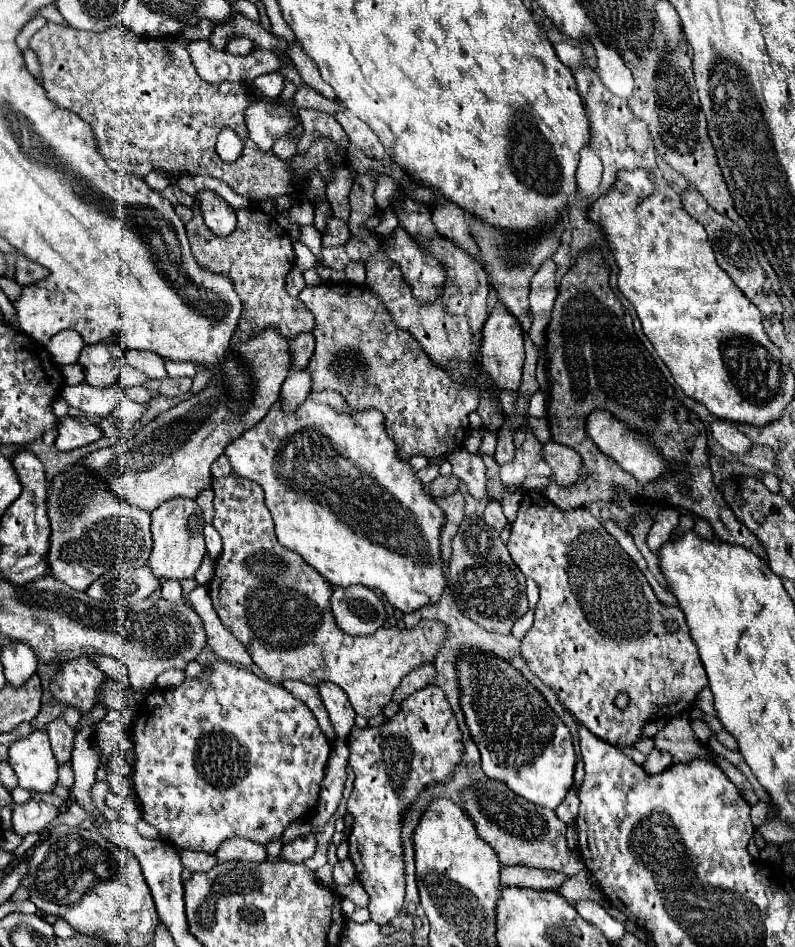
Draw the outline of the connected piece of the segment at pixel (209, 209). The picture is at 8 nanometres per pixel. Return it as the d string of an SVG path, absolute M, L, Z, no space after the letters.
M201 192L197 194L197 200L201 204L203 220L213 234L227 236L231 230L235 230L235 210L221 196L215 192Z

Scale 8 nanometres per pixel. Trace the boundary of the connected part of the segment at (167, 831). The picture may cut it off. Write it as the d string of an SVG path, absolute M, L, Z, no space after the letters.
M217 660L213 664L205 666L205 672L195 678L185 678L183 684L167 690L153 690L143 698L143 704L139 704L139 716L133 724L133 744L135 744L135 774L133 774L133 788L139 798L139 804L143 808L143 820L151 826L155 826L161 834L161 838L179 850L193 850L193 852L207 852L213 854L221 842L229 838L247 838L251 842L259 842L267 846L271 840L279 838L283 830L295 822L295 820L307 820L311 818L317 798L319 798L319 784L325 778L325 764L331 754L331 742L323 736L319 724L315 722L315 716L307 706L289 694L279 684L273 684L271 680L263 680L257 674L253 674L247 668L241 668L231 662Z

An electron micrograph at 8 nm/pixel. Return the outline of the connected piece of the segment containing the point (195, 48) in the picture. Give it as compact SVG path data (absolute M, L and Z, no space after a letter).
M203 40L189 42L185 48L193 60L197 74L211 84L237 82L251 86L257 76L277 72L281 66L281 60L273 52L261 48L255 48L247 56L231 56L225 50L217 52L209 48L209 42Z

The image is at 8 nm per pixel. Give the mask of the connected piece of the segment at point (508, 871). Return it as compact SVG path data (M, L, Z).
M527 866L501 868L501 882L505 886L519 886L519 888L531 888L531 890L559 892L559 888L561 888L561 884L565 880L567 880L565 874L547 872L547 870L535 870L535 868L527 868Z

